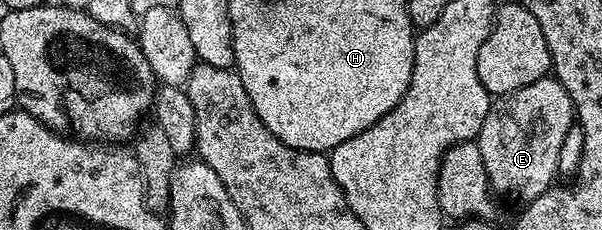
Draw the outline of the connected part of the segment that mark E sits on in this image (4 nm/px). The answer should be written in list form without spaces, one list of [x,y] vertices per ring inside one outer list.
[[[551,75],[542,77],[538,82],[530,82],[530,86],[522,86],[504,96],[495,97],[486,114],[486,122],[482,122],[482,130],[475,139],[493,193],[520,192],[521,201],[527,202],[553,187],[555,180],[552,179],[558,176],[558,154],[562,154],[562,138],[566,138],[573,126],[574,109],[570,94],[564,81]]]

